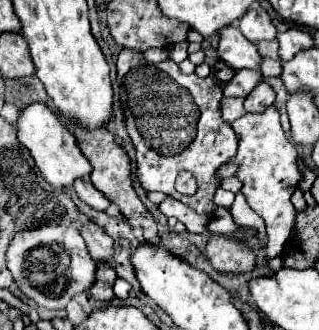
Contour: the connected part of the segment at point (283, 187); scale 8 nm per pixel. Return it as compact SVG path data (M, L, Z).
M269 106L261 114L245 114L239 120L231 124L231 128L237 134L239 150L229 160L229 164L237 166L235 176L243 182L241 192L247 198L247 204L263 218L267 226L267 256L273 258L283 252L283 246L293 230L297 210L291 204L291 194L297 190L303 174L297 166L297 148L287 140L281 122L279 122L279 110L275 106Z

